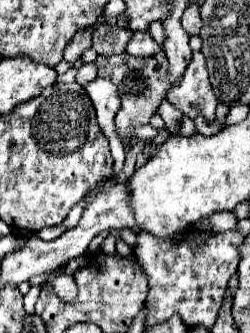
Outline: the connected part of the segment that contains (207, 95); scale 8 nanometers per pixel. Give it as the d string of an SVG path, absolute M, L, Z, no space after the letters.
M194 52L190 64L182 74L182 80L168 90L166 98L188 118L202 114L206 122L214 120L218 98L210 86L206 60L202 52Z

